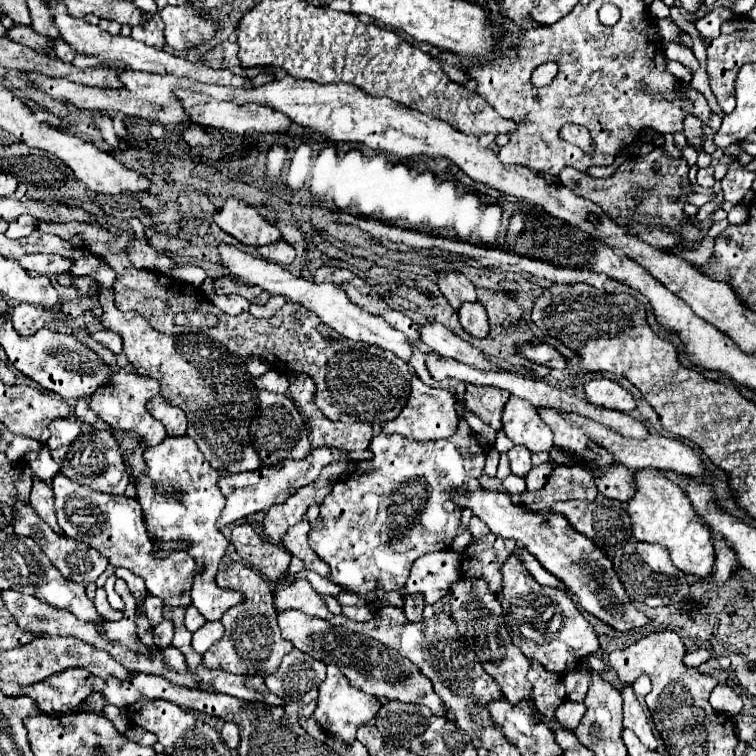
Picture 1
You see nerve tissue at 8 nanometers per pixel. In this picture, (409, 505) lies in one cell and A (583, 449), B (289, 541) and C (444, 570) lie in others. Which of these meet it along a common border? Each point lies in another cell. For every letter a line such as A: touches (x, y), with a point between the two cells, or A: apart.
A: apart
B: touches (316, 554)
C: touches (416, 560)

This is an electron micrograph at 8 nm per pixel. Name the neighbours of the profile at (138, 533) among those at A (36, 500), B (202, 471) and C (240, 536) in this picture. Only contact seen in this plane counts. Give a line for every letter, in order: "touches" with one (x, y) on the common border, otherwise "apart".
A: touches (54, 509)
B: touches (143, 517)
C: apart

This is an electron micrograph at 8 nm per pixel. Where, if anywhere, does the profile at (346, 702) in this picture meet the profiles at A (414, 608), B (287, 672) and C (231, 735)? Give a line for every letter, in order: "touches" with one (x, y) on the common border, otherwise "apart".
A: apart
B: touches (320, 683)
C: apart

